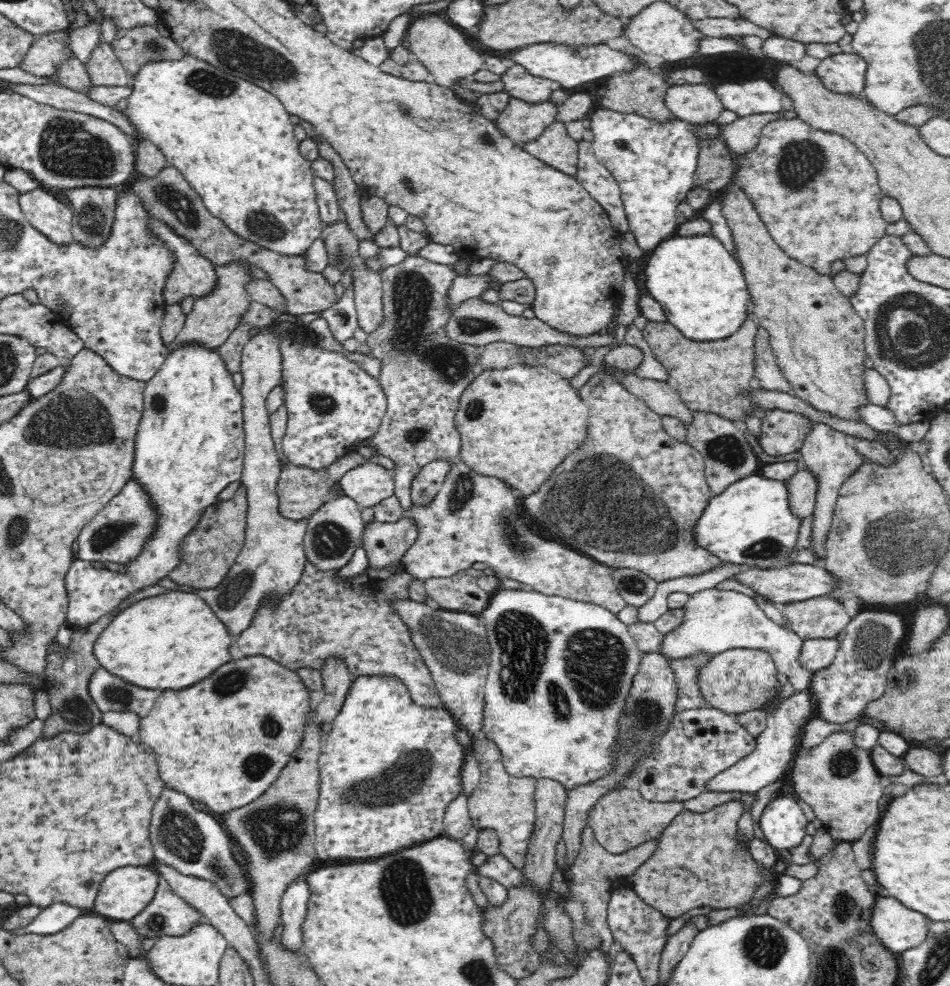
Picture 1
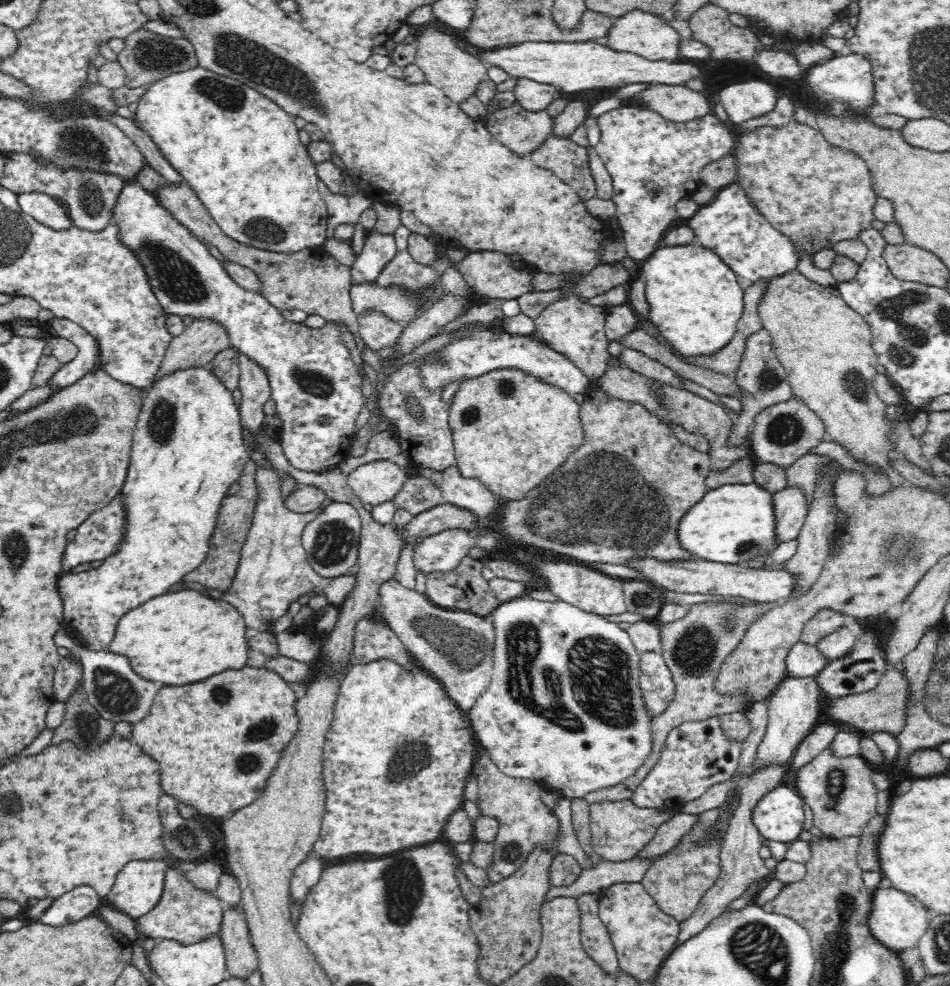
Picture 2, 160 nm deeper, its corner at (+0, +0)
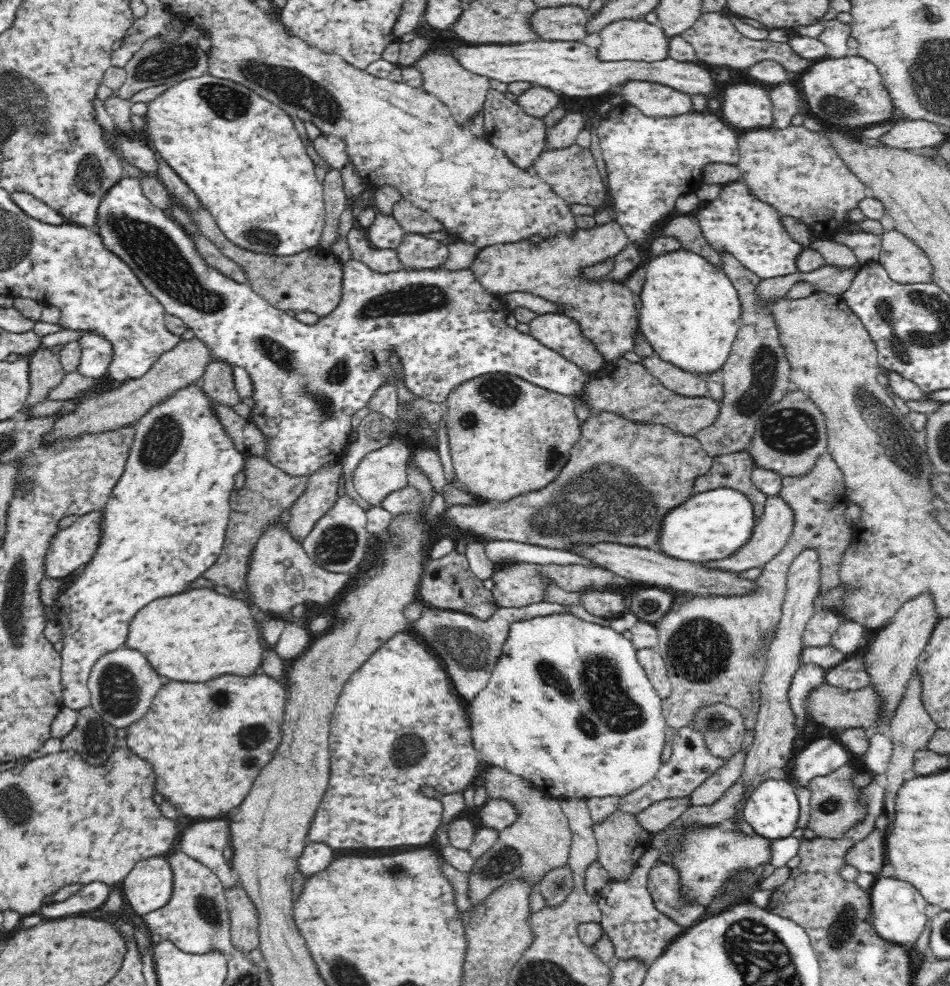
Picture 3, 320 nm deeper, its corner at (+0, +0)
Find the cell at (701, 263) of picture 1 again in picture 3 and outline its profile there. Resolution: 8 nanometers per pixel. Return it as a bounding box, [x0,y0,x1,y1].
[640,251,742,376]

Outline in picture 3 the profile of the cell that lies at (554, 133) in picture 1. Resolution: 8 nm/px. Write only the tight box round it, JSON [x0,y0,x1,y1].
[532,144,608,210]

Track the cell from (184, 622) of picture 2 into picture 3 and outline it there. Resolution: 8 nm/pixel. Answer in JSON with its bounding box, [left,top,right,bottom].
[125,588,262,682]

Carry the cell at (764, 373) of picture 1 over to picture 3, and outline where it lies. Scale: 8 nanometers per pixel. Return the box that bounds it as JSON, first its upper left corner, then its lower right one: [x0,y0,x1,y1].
[695,252,814,457]

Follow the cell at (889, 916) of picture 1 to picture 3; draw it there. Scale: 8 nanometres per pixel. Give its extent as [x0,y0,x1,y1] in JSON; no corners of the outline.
[868,876,930,947]

